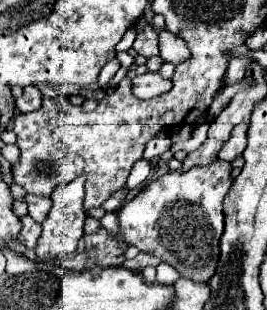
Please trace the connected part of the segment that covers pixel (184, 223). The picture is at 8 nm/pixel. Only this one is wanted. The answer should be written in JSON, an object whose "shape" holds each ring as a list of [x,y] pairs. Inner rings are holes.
{"shape":[[[215,161],[185,173],[169,171],[119,209],[123,239],[139,251],[153,253],[175,267],[181,277],[209,283],[219,263],[219,239],[223,233],[223,199],[231,189],[231,163]]]}

